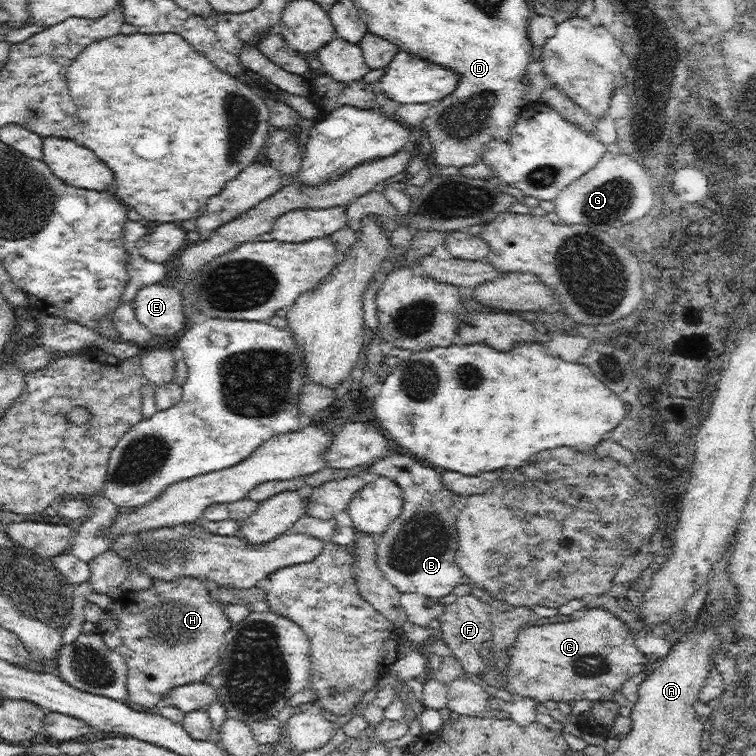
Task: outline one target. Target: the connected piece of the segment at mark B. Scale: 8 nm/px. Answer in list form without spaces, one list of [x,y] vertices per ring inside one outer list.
[[[385,456],[368,466],[365,476],[369,478],[385,477],[396,482],[402,491],[402,512],[397,516],[388,529],[382,534],[377,546],[376,560],[378,568],[384,573],[385,579],[390,581],[399,592],[416,593],[429,601],[442,600],[450,595],[460,584],[463,572],[456,565],[454,556],[458,550],[459,539],[456,529],[457,515],[460,508],[464,508],[466,499],[447,490],[441,480],[441,470],[432,466],[424,466],[426,462],[416,462],[413,456]]]

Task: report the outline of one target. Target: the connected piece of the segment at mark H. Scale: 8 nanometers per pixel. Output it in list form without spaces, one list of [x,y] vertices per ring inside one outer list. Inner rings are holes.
[[[192,577],[178,578],[174,582],[156,578],[148,589],[123,591],[120,597],[104,610],[96,623],[97,632],[128,665],[127,700],[132,704],[154,711],[162,704],[170,690],[188,683],[204,681],[210,670],[218,664],[220,649],[224,647],[224,634],[232,623],[223,613],[223,605],[215,599],[214,593],[205,582]]]

